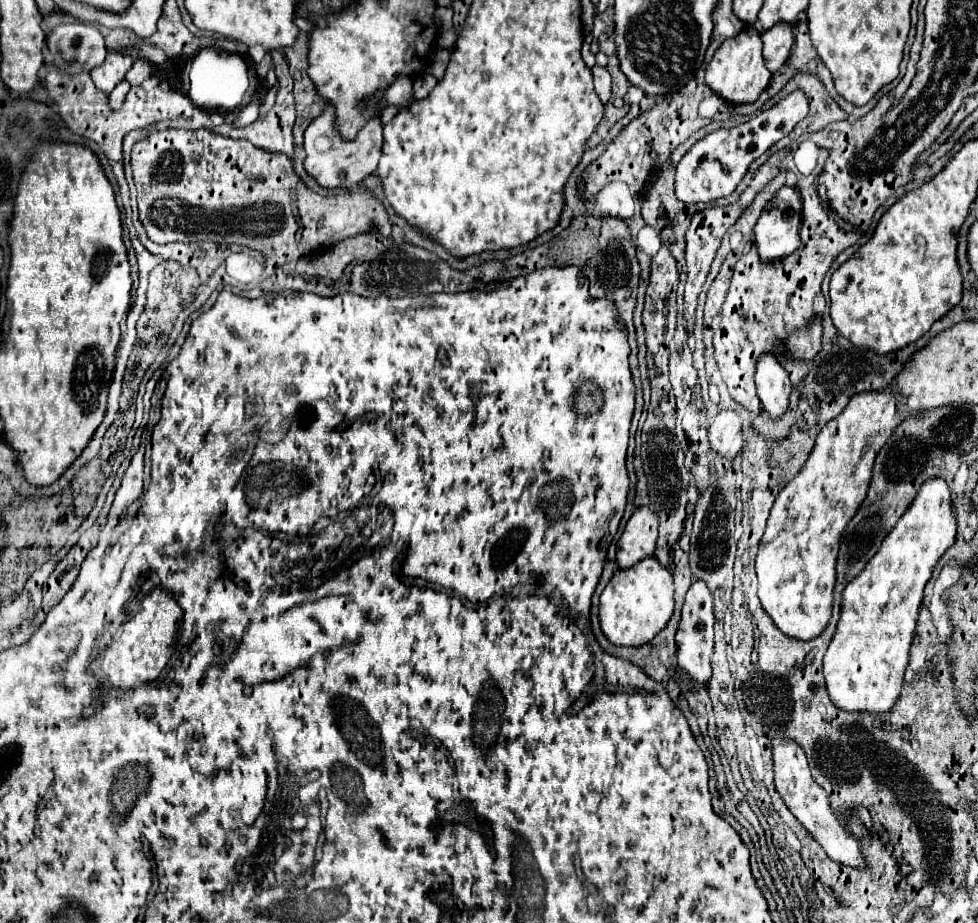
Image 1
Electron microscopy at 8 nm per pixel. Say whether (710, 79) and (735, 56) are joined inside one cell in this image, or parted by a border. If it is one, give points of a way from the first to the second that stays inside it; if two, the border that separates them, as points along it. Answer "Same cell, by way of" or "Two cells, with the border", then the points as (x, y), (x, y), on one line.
Same cell, by way of (722, 67)

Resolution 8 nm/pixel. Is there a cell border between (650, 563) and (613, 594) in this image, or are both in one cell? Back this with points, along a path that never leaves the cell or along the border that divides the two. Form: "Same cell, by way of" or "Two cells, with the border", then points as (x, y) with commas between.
Same cell, by way of (641, 567), (634, 593), (618, 600)

